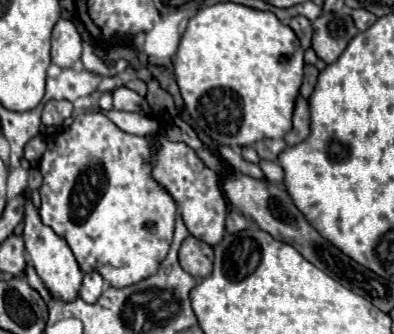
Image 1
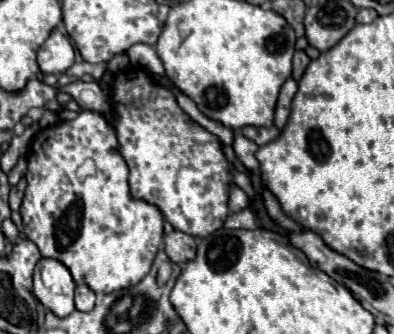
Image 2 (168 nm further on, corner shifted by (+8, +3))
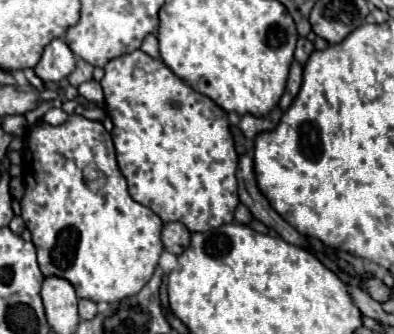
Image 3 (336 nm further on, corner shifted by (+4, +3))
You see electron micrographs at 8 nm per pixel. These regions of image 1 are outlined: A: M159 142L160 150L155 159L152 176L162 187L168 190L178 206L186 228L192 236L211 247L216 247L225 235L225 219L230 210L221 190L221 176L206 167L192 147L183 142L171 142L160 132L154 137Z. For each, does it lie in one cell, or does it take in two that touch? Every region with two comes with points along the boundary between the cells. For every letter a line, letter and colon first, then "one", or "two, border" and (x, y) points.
A: one

